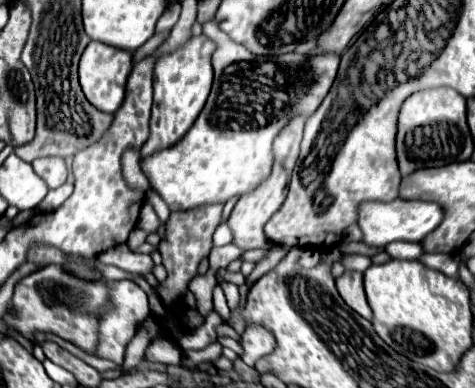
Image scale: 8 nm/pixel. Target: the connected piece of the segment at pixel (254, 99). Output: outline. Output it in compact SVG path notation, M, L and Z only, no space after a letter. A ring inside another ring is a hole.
M222 31L208 33L208 37L216 41L218 49L212 55L214 85L202 113L182 141L178 141L172 149L164 149L162 153L154 153L142 161L142 171L156 193L166 201L170 211L216 203L224 205L232 197L240 197L258 187L272 169L272 141L280 135L280 129L286 129L294 117L310 117L320 107L336 79L340 65L340 55L336 53L320 53L312 57L302 53L256 57L254 53L248 53L244 45L230 41L230 37Z

